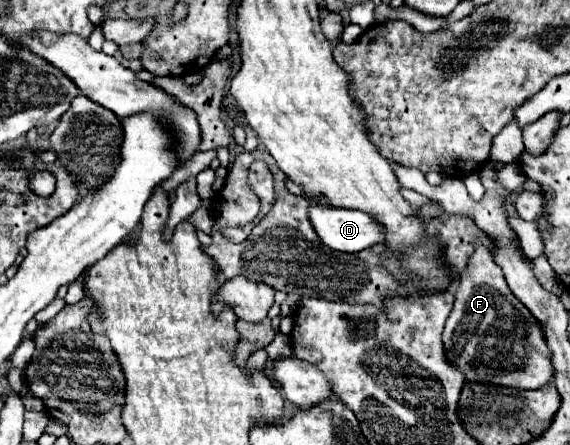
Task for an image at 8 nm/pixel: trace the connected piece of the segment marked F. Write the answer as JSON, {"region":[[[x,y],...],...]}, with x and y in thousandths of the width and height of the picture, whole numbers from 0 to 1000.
{"region":[[[847,548],[833,557],[798,670],[795,701],[781,724],[777,773],[784,804],[805,818],[819,858],[939,876],[970,849],[967,787],[953,760],[953,733],[946,733],[925,688],[896,661],[879,602]]]}

